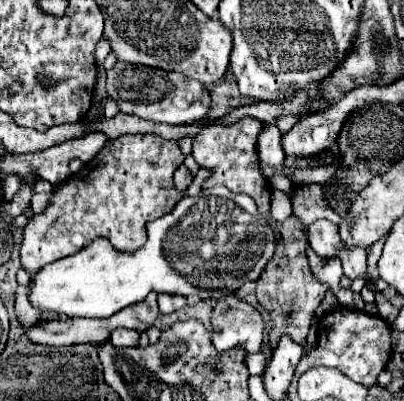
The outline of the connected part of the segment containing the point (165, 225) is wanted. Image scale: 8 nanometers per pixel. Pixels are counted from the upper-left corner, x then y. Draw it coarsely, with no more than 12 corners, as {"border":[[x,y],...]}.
{"border":[[224,186],[32,276],[42,312],[108,318],[148,292],[258,280],[274,232]]}

